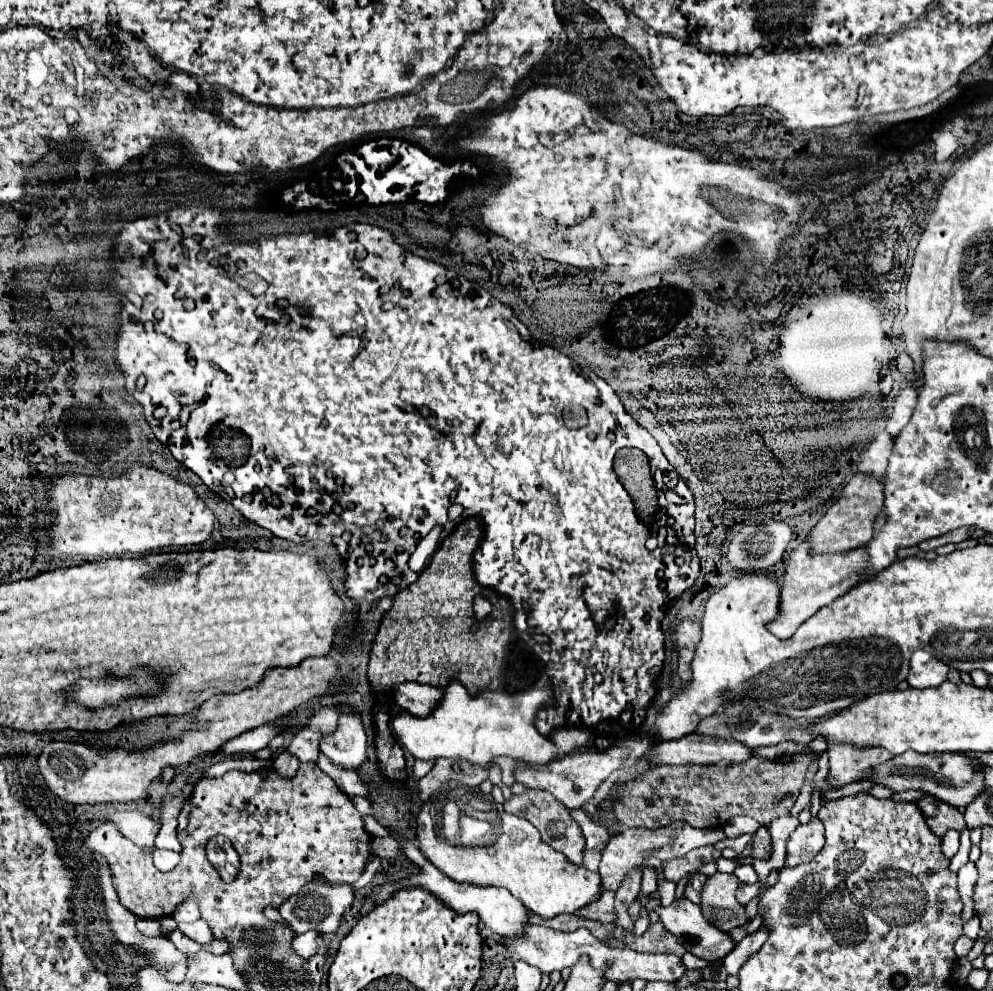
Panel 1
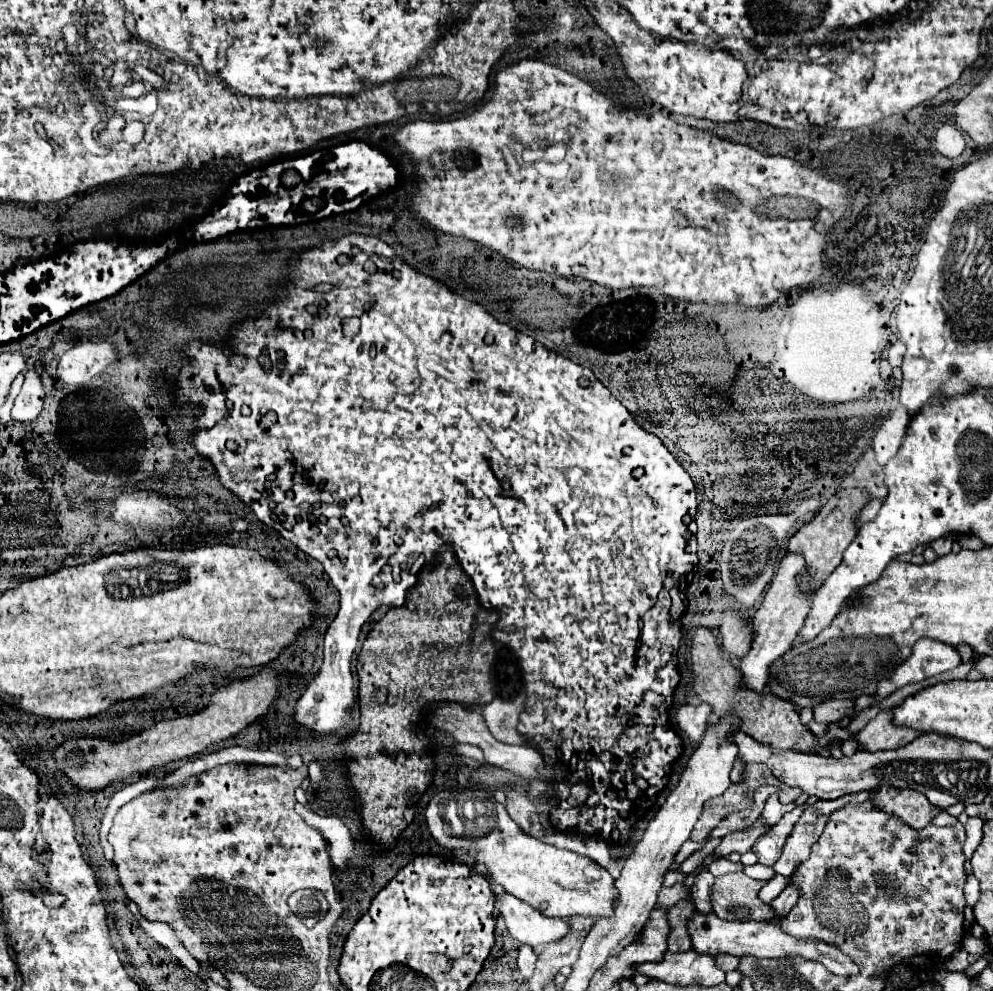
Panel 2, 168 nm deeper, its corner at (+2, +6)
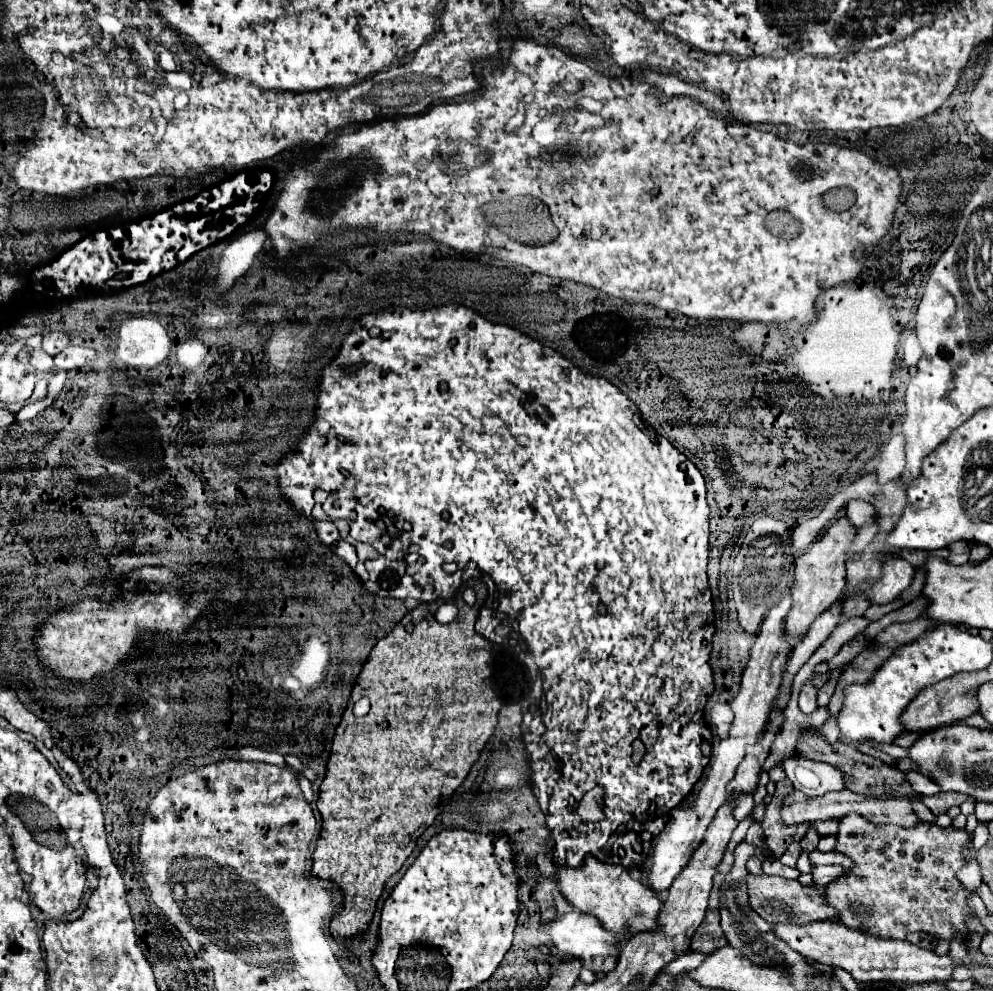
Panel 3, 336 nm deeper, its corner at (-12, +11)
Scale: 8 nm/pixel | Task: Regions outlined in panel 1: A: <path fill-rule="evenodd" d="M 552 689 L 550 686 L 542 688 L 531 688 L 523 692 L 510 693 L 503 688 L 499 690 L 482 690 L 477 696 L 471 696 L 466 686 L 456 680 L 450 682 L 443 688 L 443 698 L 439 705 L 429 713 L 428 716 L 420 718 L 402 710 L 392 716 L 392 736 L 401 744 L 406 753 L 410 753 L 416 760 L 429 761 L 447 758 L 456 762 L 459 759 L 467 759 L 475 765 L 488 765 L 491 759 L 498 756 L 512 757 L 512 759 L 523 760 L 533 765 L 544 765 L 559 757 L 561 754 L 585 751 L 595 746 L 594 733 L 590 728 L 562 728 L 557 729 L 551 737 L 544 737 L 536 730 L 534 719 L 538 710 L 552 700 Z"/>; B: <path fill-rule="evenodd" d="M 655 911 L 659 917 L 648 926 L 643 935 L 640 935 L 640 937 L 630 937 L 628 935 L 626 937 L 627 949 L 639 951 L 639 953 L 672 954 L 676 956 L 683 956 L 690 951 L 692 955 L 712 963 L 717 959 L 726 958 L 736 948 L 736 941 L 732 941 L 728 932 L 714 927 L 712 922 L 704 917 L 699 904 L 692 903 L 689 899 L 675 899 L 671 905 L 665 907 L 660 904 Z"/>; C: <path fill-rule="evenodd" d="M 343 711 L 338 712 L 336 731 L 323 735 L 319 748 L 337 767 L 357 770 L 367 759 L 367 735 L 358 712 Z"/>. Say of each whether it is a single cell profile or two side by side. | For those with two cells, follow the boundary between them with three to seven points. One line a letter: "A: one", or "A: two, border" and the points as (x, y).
A: one
B: two, border (658, 918), (663, 926), (687, 951)
C: one

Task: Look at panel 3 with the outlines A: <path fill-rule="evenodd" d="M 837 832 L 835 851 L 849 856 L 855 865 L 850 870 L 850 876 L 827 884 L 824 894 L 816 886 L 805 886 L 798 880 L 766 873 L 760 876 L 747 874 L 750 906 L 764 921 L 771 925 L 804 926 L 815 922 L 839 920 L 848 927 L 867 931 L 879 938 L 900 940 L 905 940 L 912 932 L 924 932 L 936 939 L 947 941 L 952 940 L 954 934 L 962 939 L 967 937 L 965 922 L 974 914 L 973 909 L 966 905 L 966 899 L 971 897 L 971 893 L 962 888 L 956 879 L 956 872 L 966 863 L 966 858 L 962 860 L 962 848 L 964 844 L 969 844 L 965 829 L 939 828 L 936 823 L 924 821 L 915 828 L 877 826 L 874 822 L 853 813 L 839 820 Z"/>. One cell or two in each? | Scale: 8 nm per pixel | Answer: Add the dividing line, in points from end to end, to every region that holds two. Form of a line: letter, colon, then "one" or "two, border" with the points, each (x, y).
A: two, border (825, 893), (826, 900), (838, 911), (838, 919)

